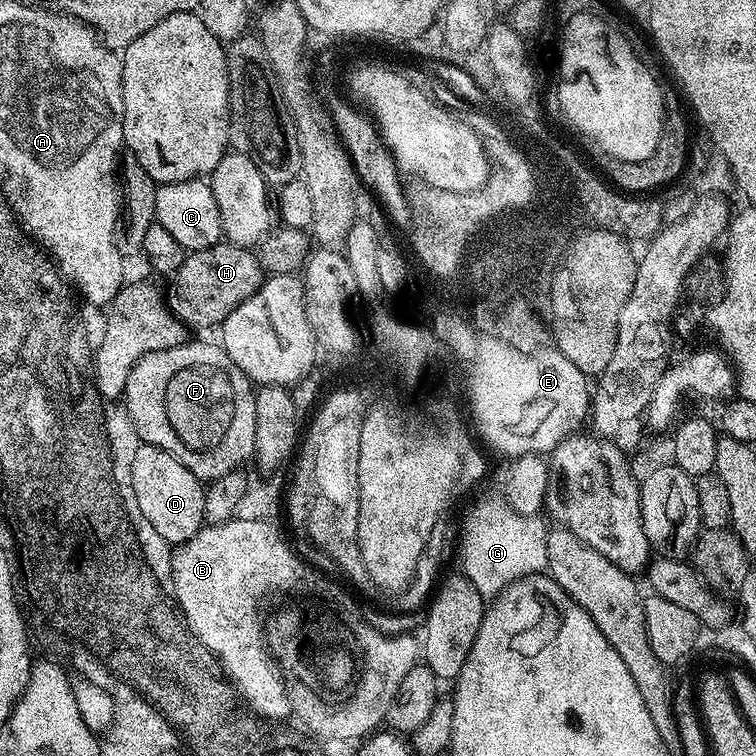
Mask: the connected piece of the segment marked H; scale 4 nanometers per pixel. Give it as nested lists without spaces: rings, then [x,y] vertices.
[[[221,242],[206,250],[189,252],[185,255],[182,266],[171,277],[172,289],[167,289],[168,308],[186,326],[212,328],[223,324],[246,298],[263,287],[266,279],[260,257],[252,248],[241,248],[239,244]]]

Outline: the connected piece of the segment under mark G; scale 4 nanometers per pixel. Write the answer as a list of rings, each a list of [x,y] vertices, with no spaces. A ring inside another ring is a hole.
[[[504,498],[499,500],[480,500],[468,512],[464,520],[464,533],[460,536],[460,564],[463,575],[486,598],[495,598],[515,580],[524,576],[535,576],[543,573],[548,567],[548,534],[549,529],[535,515],[518,513]]]

